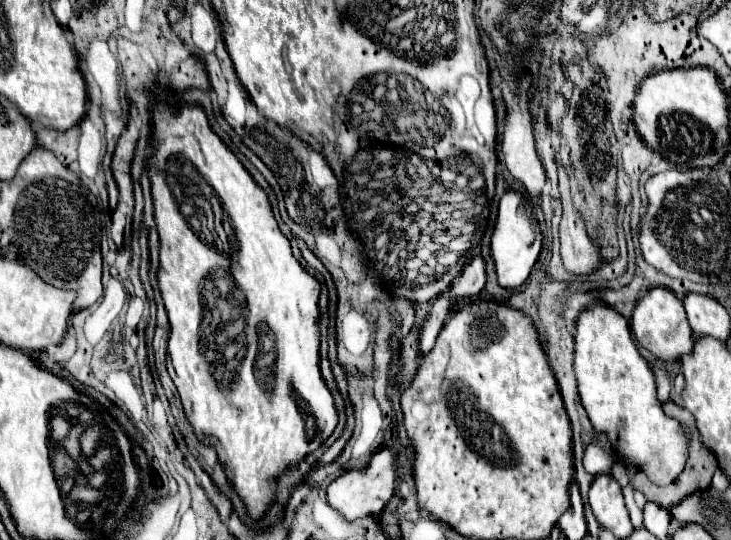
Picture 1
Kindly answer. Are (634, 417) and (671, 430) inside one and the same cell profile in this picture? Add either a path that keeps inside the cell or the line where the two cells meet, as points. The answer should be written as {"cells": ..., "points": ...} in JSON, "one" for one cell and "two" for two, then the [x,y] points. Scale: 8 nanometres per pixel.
{"cells":"one","points":[[657,420]]}

